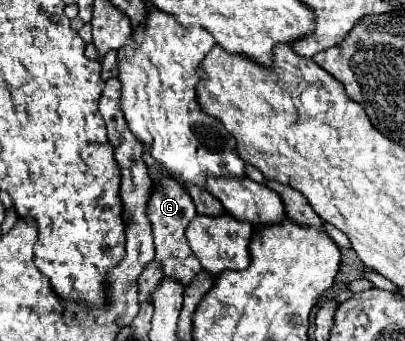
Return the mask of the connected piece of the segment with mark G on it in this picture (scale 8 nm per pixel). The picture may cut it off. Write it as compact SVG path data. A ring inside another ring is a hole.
M163 177L157 183L153 183L153 189L151 189L151 195L147 201L147 217L149 217L151 227L153 227L155 261L161 265L163 277L175 279L177 283L183 285L183 289L187 289L191 285L191 281L203 269L199 265L199 259L191 253L187 239L185 239L185 229L195 219L195 215L197 215L197 211L195 211L195 205L191 201L191 195L173 177Z

